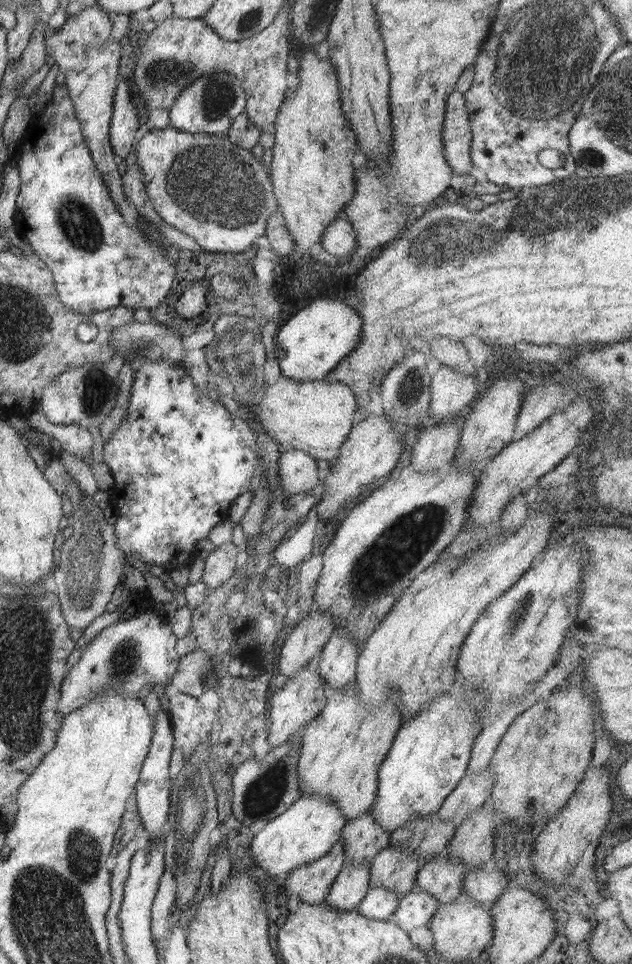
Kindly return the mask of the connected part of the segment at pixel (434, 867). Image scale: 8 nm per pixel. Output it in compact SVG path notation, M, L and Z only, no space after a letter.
M447 852L420 867L416 883L424 891L434 895L440 903L450 903L463 892L464 870L466 866L458 858L448 856Z

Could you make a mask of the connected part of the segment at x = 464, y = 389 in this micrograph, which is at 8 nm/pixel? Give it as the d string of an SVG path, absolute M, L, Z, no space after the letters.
M442 365L431 377L430 402L431 419L437 424L452 418L464 416L468 405L478 396L478 389L483 387L482 376L461 374L454 367Z

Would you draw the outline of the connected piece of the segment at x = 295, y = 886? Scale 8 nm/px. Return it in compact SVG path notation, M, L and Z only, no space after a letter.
M338 841L326 856L322 856L312 864L292 869L283 881L288 900L292 894L296 894L300 901L310 905L323 903L328 896L330 886L346 861L344 843Z

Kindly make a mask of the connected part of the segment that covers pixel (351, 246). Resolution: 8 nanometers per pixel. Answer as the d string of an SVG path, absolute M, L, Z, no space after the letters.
M344 215L336 216L336 220L332 220L332 224L325 229L321 245L328 254L335 256L338 262L346 262L357 245L357 235L352 223Z

